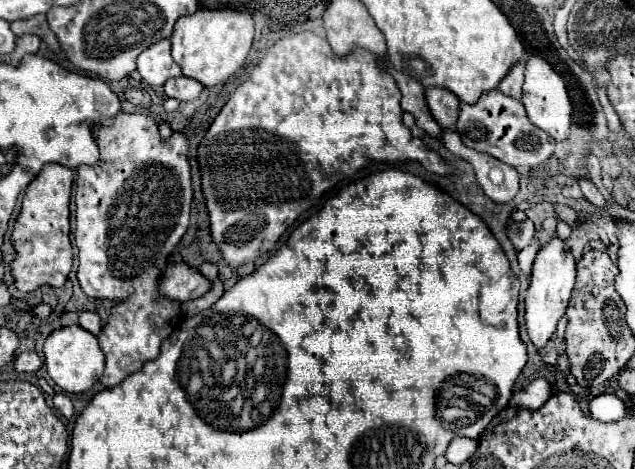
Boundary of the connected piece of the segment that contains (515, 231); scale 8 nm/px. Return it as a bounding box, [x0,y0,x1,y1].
[507,219,535,249]

